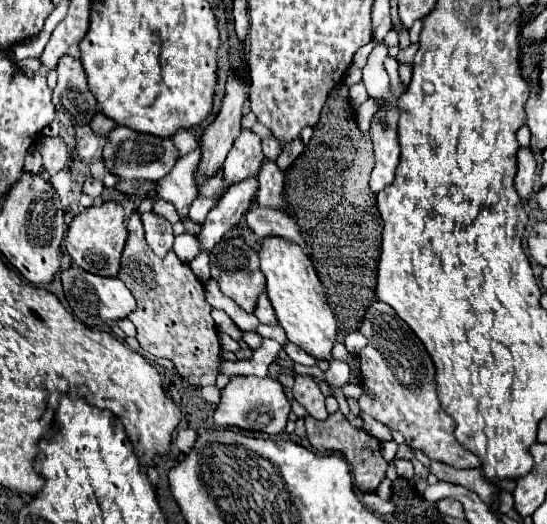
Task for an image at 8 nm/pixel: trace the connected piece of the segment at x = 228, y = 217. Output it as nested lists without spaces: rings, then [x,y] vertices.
[[[257,174],[233,184],[225,196],[219,200],[219,204],[209,212],[197,240],[201,244],[201,250],[211,250],[225,232],[235,228],[243,214],[249,210],[253,198],[257,194]]]

